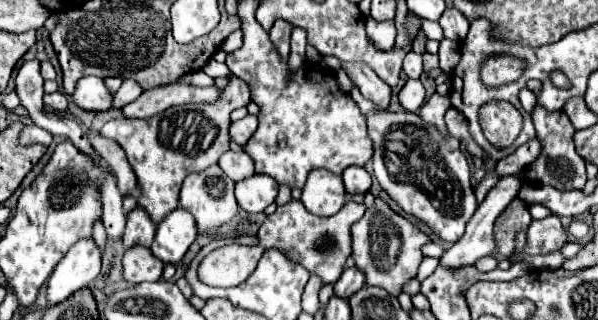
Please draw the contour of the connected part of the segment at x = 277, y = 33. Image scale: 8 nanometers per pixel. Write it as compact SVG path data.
M277 21L270 30L269 36L271 36L271 42L275 44L275 48L279 50L279 54L283 58L289 56L289 40L291 40L291 30L293 28L295 26L289 24L289 22Z

